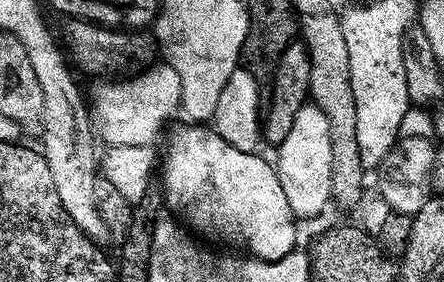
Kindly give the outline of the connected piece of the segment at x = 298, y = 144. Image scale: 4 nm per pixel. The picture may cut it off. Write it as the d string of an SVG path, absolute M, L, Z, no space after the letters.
M311 99L305 100L302 113L295 116L287 137L277 147L275 154L278 158L275 160L275 169L283 192L286 193L287 204L291 205L298 219L315 217L332 199L332 156L328 119Z

